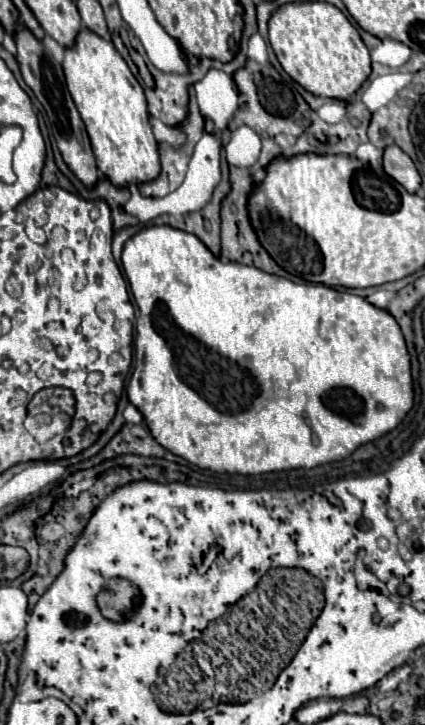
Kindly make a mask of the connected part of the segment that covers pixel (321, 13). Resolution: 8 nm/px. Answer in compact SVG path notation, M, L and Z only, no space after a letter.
M294 2L278 8L270 22L270 46L292 80L314 96L350 100L370 76L370 54L350 20L328 2Z

